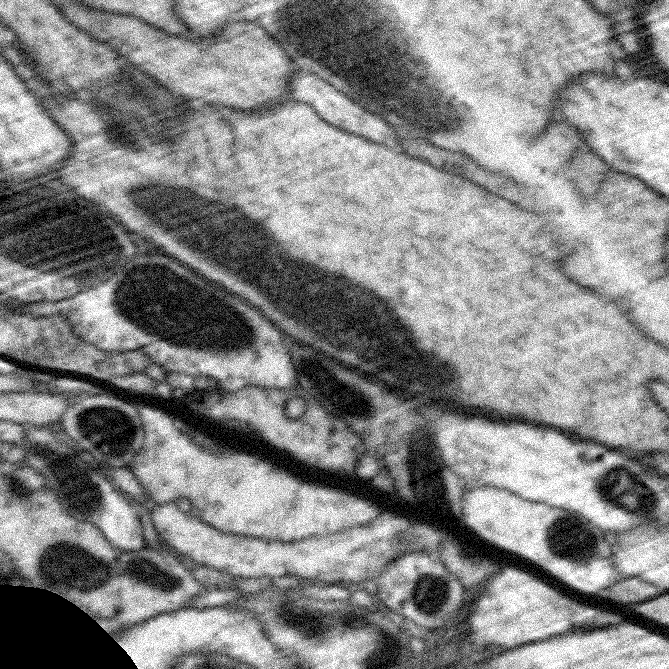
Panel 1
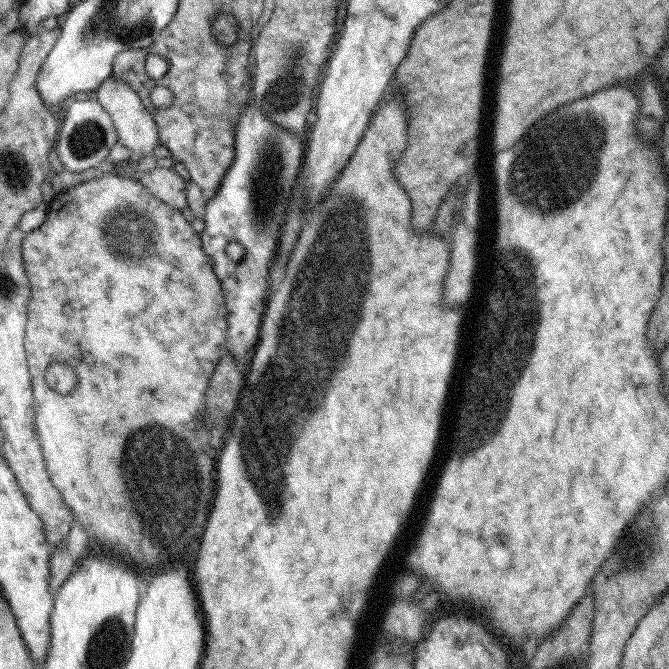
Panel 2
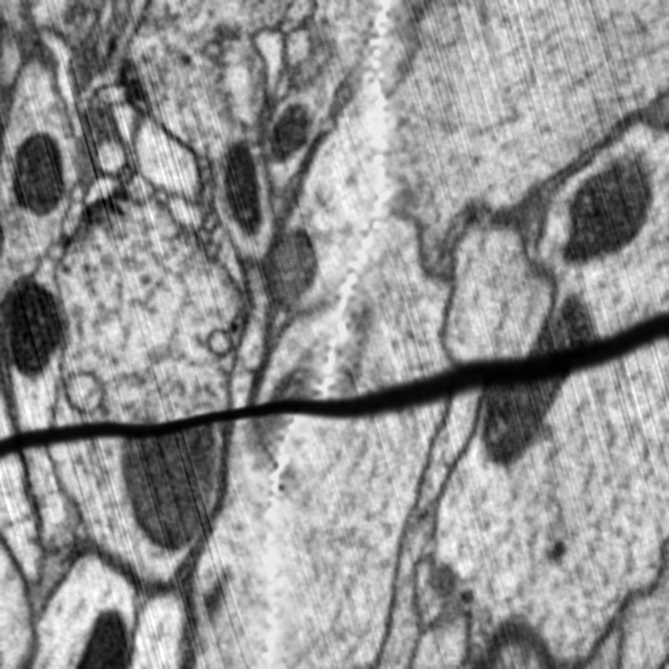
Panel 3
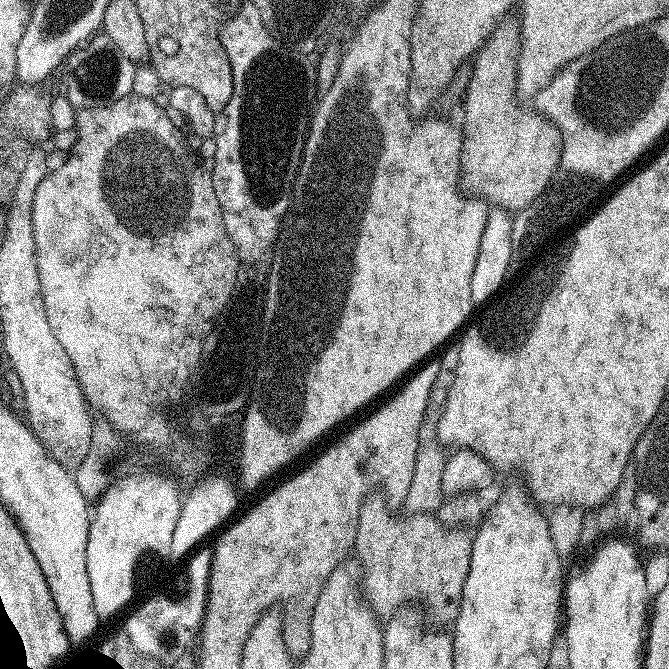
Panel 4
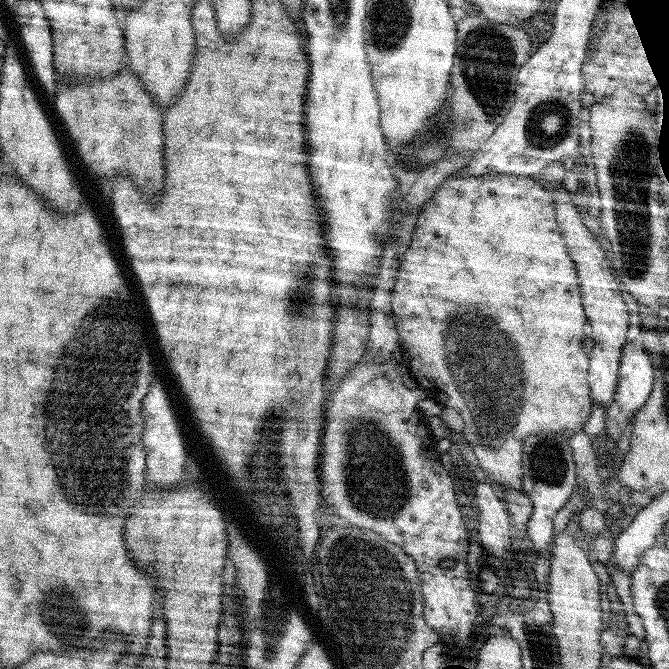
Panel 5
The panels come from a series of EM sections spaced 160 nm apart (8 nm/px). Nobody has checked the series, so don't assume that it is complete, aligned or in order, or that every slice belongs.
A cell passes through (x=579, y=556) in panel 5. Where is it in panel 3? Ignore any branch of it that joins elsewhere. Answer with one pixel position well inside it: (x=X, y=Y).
(x=168, y=164)

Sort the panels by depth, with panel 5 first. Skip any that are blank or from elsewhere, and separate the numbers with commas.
5, 1, 4, 2, 3

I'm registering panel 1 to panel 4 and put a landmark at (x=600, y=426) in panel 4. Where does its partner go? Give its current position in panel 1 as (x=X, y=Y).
(x=576, y=23)

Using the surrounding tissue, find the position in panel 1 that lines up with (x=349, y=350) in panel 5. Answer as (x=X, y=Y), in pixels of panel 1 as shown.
(x=278, y=348)

